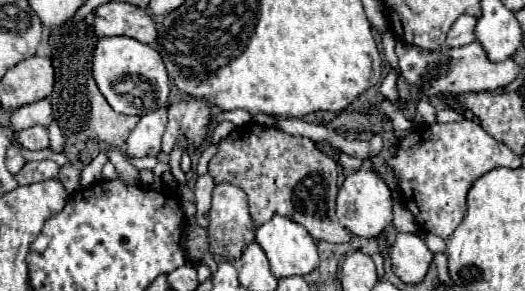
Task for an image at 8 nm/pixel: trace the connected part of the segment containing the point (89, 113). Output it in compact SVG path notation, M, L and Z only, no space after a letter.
M88 20L62 24L50 30L48 46L50 46L50 56L52 56L54 76L56 76L50 102L54 108L54 118L68 144L100 140L100 142L106 142L118 148L126 142L128 134L138 124L140 116L126 116L126 114L112 110L112 106L100 94L92 78L92 54L94 54L96 42L98 42L98 36L94 32L94 26Z

